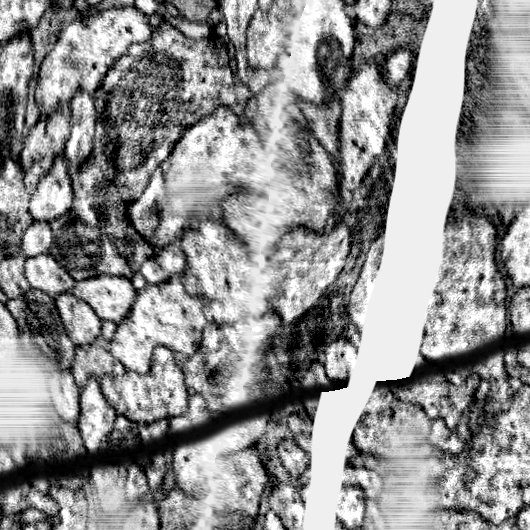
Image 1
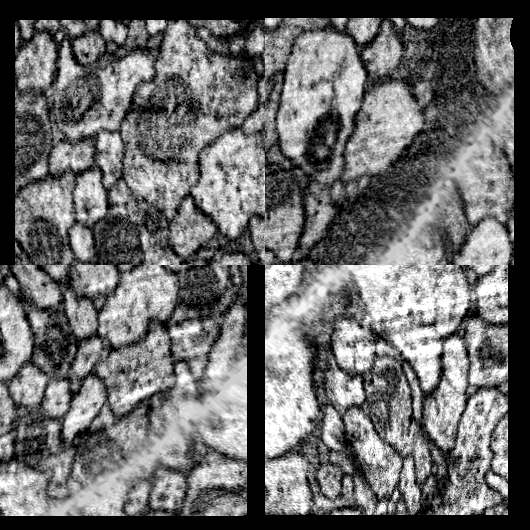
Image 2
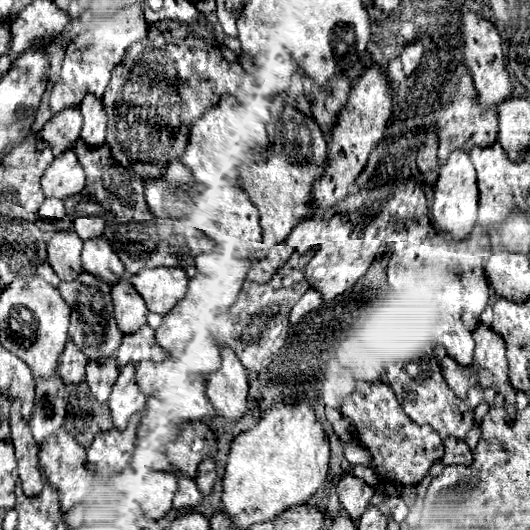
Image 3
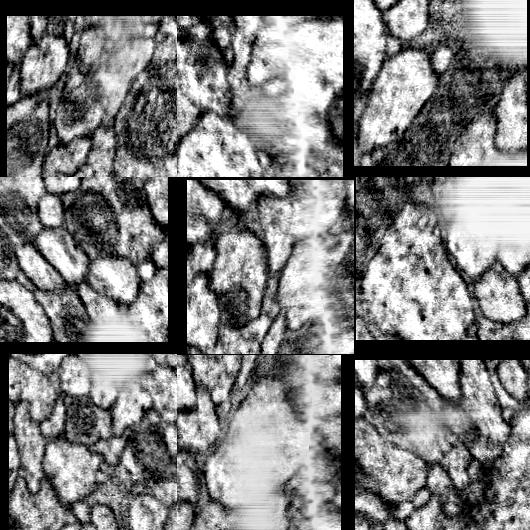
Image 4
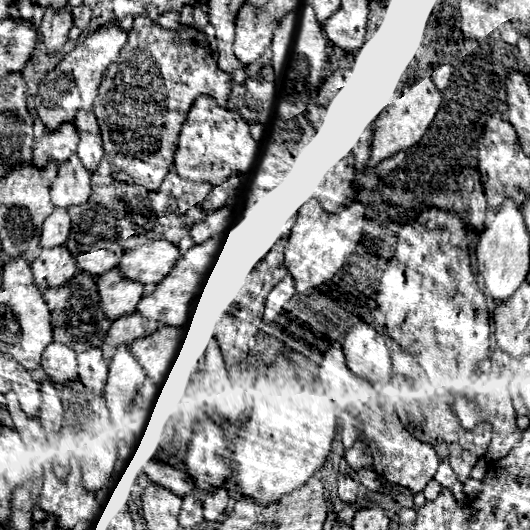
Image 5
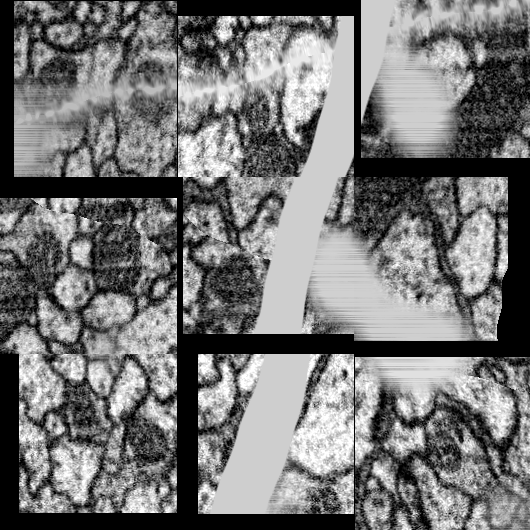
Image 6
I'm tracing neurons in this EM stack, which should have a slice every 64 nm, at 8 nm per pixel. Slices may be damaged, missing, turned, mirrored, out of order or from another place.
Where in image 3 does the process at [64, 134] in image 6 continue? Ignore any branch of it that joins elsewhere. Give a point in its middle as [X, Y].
[62, 132]

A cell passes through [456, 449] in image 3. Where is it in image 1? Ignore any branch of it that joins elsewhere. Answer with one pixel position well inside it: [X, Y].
[441, 438]

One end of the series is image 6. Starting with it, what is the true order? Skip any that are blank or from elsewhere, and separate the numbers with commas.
6, 2, 4, 5, 1, 3

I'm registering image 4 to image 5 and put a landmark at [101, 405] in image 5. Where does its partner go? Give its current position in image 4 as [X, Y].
[105, 413]

